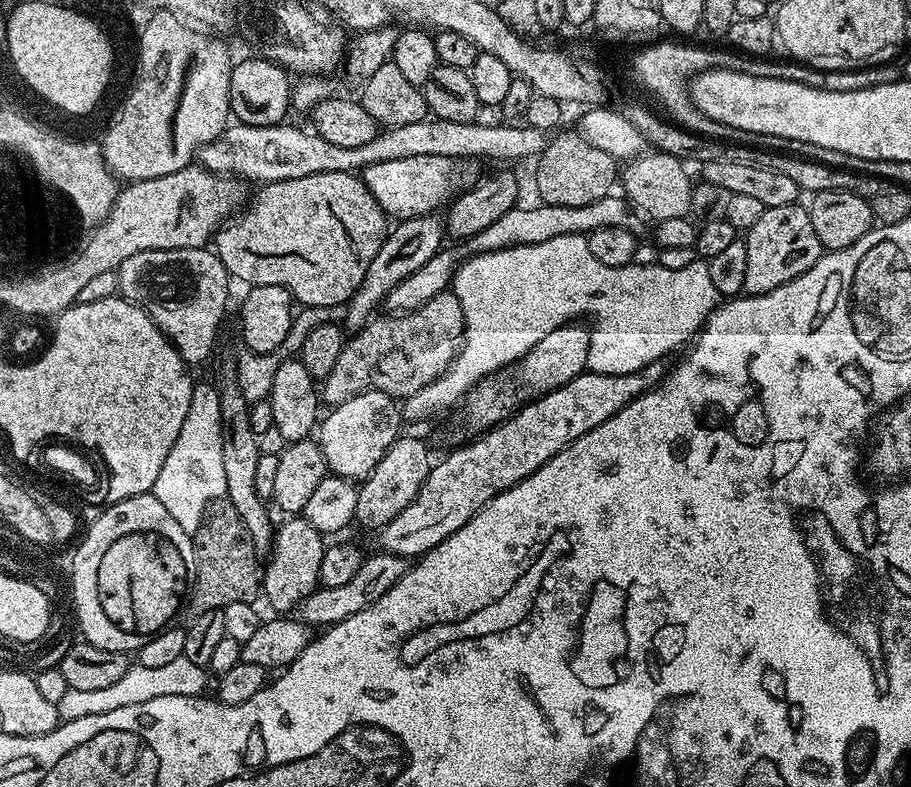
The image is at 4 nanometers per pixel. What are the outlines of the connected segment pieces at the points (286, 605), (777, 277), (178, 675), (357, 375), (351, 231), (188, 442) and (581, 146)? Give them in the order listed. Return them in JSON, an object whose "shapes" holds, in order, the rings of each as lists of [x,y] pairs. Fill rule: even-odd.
{"shapes":[[[[296,514],[274,532],[272,551],[262,568],[262,593],[273,608],[273,613],[288,614],[299,609],[300,604],[311,592],[315,592],[320,579],[318,570],[322,570],[322,554],[326,547],[325,533],[314,530],[303,515]]],[[[803,203],[764,208],[761,213],[746,235],[744,292],[749,296],[761,296],[770,290],[778,290],[778,286],[786,286],[810,270],[822,255],[818,234],[814,234],[814,222],[810,222],[810,214]]],[[[184,655],[174,658],[167,666],[142,666],[139,662],[133,663],[110,686],[102,690],[74,690],[69,688],[62,697],[62,702],[56,704],[61,721],[74,718],[90,718],[90,714],[107,714],[109,710],[122,710],[122,706],[135,706],[137,702],[150,702],[150,698],[170,698],[170,694],[179,696],[199,696],[205,691],[209,673],[202,666],[194,666],[190,658]]],[[[452,291],[440,292],[412,312],[382,316],[369,320],[345,343],[334,370],[322,382],[325,405],[335,406],[370,391],[403,398],[434,382],[452,364],[464,335],[462,306]]],[[[351,172],[344,173],[320,173],[307,175],[304,178],[294,178],[292,181],[274,181],[257,187],[251,193],[246,207],[231,222],[225,223],[224,227],[214,237],[214,251],[222,266],[228,272],[229,277],[238,279],[244,286],[261,284],[262,286],[282,286],[293,298],[297,305],[305,304],[308,308],[336,308],[347,305],[353,294],[362,286],[362,278],[366,278],[366,270],[370,270],[370,262],[374,262],[374,254],[382,246],[385,236],[390,231],[389,217],[385,216],[382,206],[370,194],[363,179]]],[[[193,383],[190,411],[182,422],[182,431],[178,433],[178,442],[174,442],[162,470],[158,473],[158,482],[154,482],[151,495],[166,506],[170,518],[190,534],[200,529],[204,512],[212,500],[219,500],[227,493],[226,473],[222,466],[222,410],[217,385]]],[[[560,130],[547,141],[544,152],[536,164],[536,192],[543,203],[554,206],[586,206],[602,199],[613,191],[612,183],[618,180],[618,162],[610,154],[590,146],[579,131]]]]}

